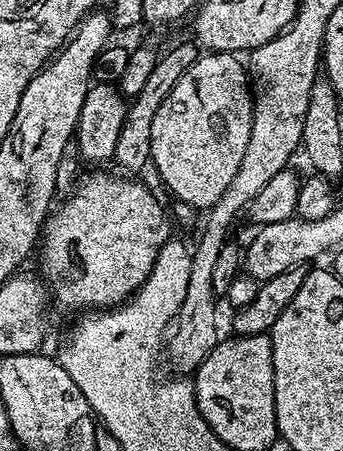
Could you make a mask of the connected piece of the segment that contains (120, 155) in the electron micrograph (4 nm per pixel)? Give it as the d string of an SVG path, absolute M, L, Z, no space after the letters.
M194 43L191 44L179 44L176 48L169 49L164 56L162 53L156 59L153 71L149 73L149 78L146 80L141 94L130 97L125 122L121 122L121 134L117 134L117 150L113 161L114 167L120 168L116 168L120 173L139 174L135 172L141 171L145 166L148 167L151 159L153 118L161 107L161 102L165 102L165 98L169 98L169 90L173 90L173 86L177 86L181 74L185 74L185 70L189 70L189 66L193 66L193 62L198 60L201 55L200 49Z

